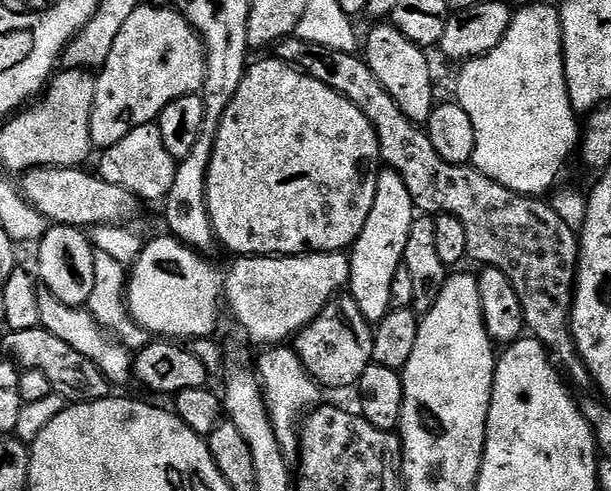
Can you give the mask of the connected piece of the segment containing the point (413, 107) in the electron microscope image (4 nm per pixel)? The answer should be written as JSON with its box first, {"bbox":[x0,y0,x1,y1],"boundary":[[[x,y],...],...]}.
{"bbox":[363,24,435,124],"boundary":[[[377,24],[369,35],[363,38],[363,57],[365,63],[375,72],[375,80],[387,88],[387,93],[395,104],[399,104],[399,112],[407,116],[407,120],[418,124],[428,123],[435,105],[433,99],[433,70],[429,67],[429,58],[422,47],[417,46],[399,28],[391,24]]]}

